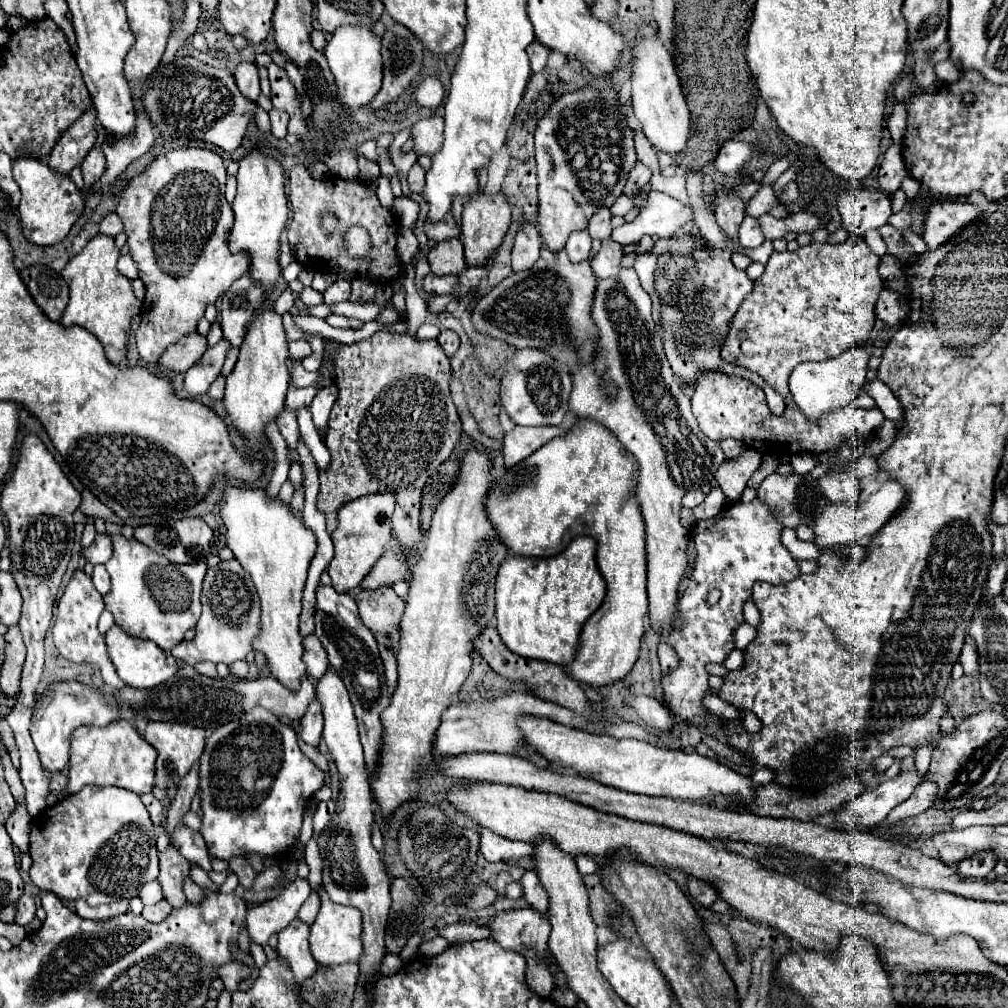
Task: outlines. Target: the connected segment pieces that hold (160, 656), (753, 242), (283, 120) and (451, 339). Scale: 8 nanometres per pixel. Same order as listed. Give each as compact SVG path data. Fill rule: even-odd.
M113 625L107 633L105 633L105 645L107 645L107 653L111 663L115 665L117 675L135 689L149 689L149 687L157 687L161 683L165 683L169 677L173 677L177 673L177 665L167 665L167 657L165 651L161 651L153 641L147 639L139 639L133 637L125 631L121 631L119 625Z
M745 217L741 227L739 227L739 243L741 243L741 247L753 249L753 247L763 245L763 241L765 241L765 235L761 233L759 221L755 217Z
M271 109L269 117L271 117L271 133L273 133L273 137L277 137L277 139L285 139L285 135L287 135L287 121L289 121L289 115L287 115L285 111Z
M443 329L443 331L441 331L441 335L437 337L437 341L439 341L439 345L443 347L443 351L445 351L445 355L447 355L447 357L451 357L451 355L459 349L459 337L457 337L457 333L455 333L455 331Z

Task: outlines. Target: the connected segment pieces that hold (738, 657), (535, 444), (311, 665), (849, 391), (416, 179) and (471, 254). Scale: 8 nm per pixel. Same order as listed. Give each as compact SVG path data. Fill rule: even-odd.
M735 649L727 659L725 659L725 667L729 671L735 671L735 669L741 669L745 663L745 657L743 657L743 651L741 649Z
M513 427L509 433L505 433L503 439L505 467L517 465L519 461L535 453L539 447L549 443L553 437L559 437L563 433L565 429L561 427Z
M309 635L309 637L303 639L303 647L305 647L303 661L305 661L305 665L307 665L309 677L313 677L313 679L321 679L323 673L329 669L327 653L325 653L321 641L319 641L315 635Z
M859 341L857 345L853 345L853 349L847 349L839 357L827 359L823 363L801 363L793 369L789 377L789 389L795 403L807 415L807 419L817 421L823 413L845 407L851 401L855 401L855 395L863 387L863 381L867 375L867 367L871 359L871 355L867 353L867 347L871 345L873 345L871 341Z
M415 163L407 175L407 183L409 183L409 189L419 193L421 191L421 185L425 185L425 171L419 163Z
M473 193L473 197L467 197L465 205L463 205L463 247L465 247L465 259L467 259L467 265L475 267L475 265L483 265L489 255L493 255L505 233L507 233L507 227L509 227L509 221L511 221L511 209L509 209L509 201L503 193L495 193L495 195L487 195L487 193Z

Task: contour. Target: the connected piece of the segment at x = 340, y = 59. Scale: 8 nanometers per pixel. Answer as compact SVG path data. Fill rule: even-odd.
M351 25L339 27L331 35L323 53L335 77L337 99L341 101L341 105L349 109L359 109L359 107L365 107L377 95L381 87L381 77L383 77L379 49L381 49L381 37L375 37L371 29L365 29L365 27L361 29L361 25L359 27L351 27Z

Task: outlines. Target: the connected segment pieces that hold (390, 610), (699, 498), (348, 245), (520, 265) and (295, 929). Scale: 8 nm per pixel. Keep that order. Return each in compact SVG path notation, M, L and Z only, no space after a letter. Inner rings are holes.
M383 587L379 591L353 591L353 599L359 607L359 617L363 621L363 625L375 635L375 641L379 645L379 653L381 653L381 661L385 667L385 679L387 679L387 691L389 695L395 691L397 687L397 649L399 649L399 621L405 609L405 601L399 599L391 587Z
M697 489L697 491L689 491L689 493L683 497L683 507L693 509L693 507L697 507L699 503L703 503L703 499L705 499L705 493L703 493L701 489Z
M349 227L343 235L343 241L345 241L345 249L347 249L349 257L365 259L369 255L371 241L369 241L369 235L363 227Z
M523 225L513 245L513 271L521 273L535 265L541 251L541 237L535 225Z
M293 921L279 933L279 955L285 957L293 969L297 983L301 985L307 977L317 971L317 961L309 951L309 925L303 921Z

